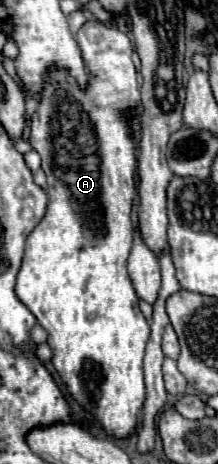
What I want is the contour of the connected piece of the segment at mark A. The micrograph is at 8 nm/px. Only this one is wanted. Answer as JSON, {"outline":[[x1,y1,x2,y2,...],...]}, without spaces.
{"outline":[[88,20,76,34,76,42,80,46,86,70,88,70,88,84,86,90,82,90,82,86,74,86,74,78,70,78,70,74,66,74,66,70,54,70,54,74,50,74,50,78,46,78,46,86,42,86,42,102,38,102,36,112,32,114,32,122,30,122,30,146,32,150,36,150,42,158,42,170,46,172,48,178,48,208,46,214,42,218,42,222,30,232,28,240,26,240,26,252,22,258,22,268,18,272,18,282,16,282,16,294,20,298,20,302,24,302,30,312,36,316,38,324,48,332,48,344,54,350,54,358,52,364,58,370,58,374,62,376,62,380,66,382,70,394,76,398,78,404,82,404,82,408,86,412,92,412,98,422,104,426,104,430,116,438,124,438,128,436,134,426,136,426,136,418,138,412,144,404,144,396,146,396,146,386,144,386,144,352,146,352,146,344,150,340,150,326,146,322,146,318,142,316,140,308,138,308,138,296,134,292,132,280,128,276,126,270,126,262,134,244,134,222,130,218,132,214,132,202,136,196,136,182,134,182,134,170,136,170,136,148,138,142,134,138,134,130,130,126,130,120,134,116,142,114,142,104,140,104,140,86,136,82,136,70,132,64,132,44,128,40,128,36,124,32,120,32,118,28,110,26,110,24,102,24,98,20]]}

